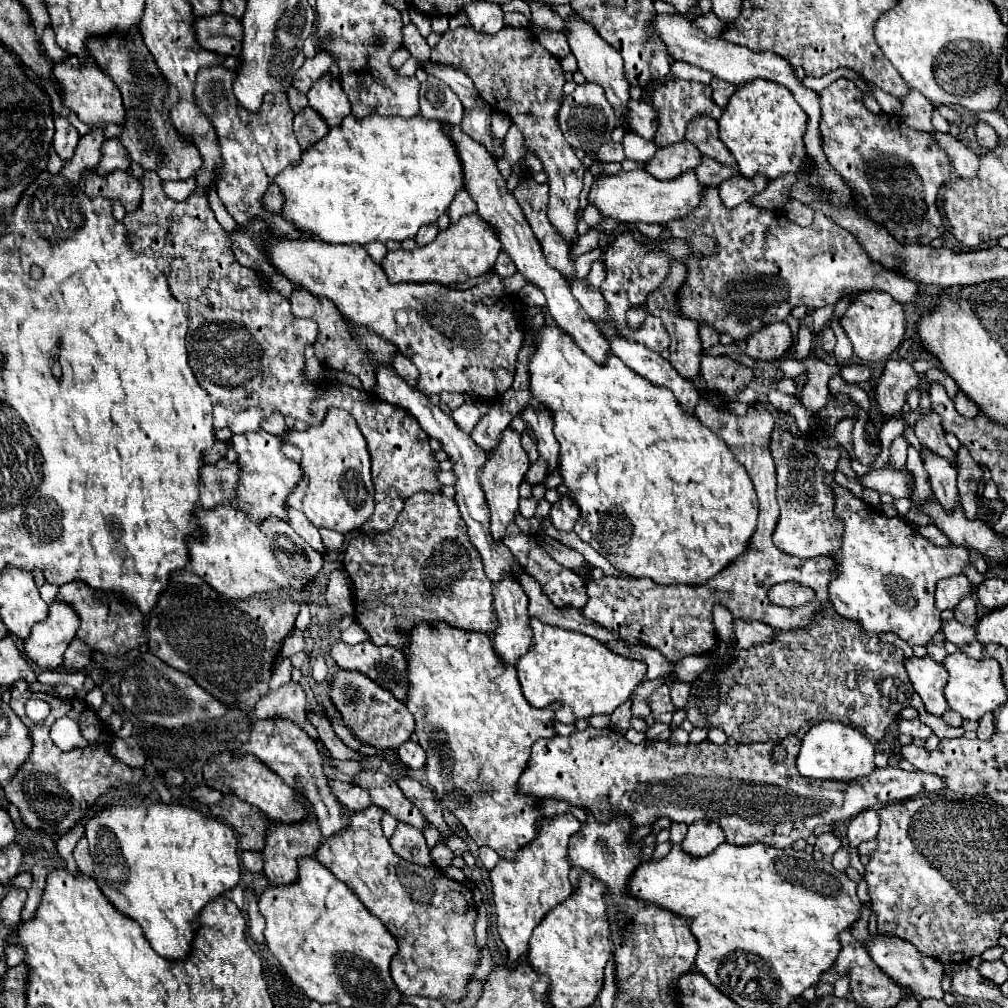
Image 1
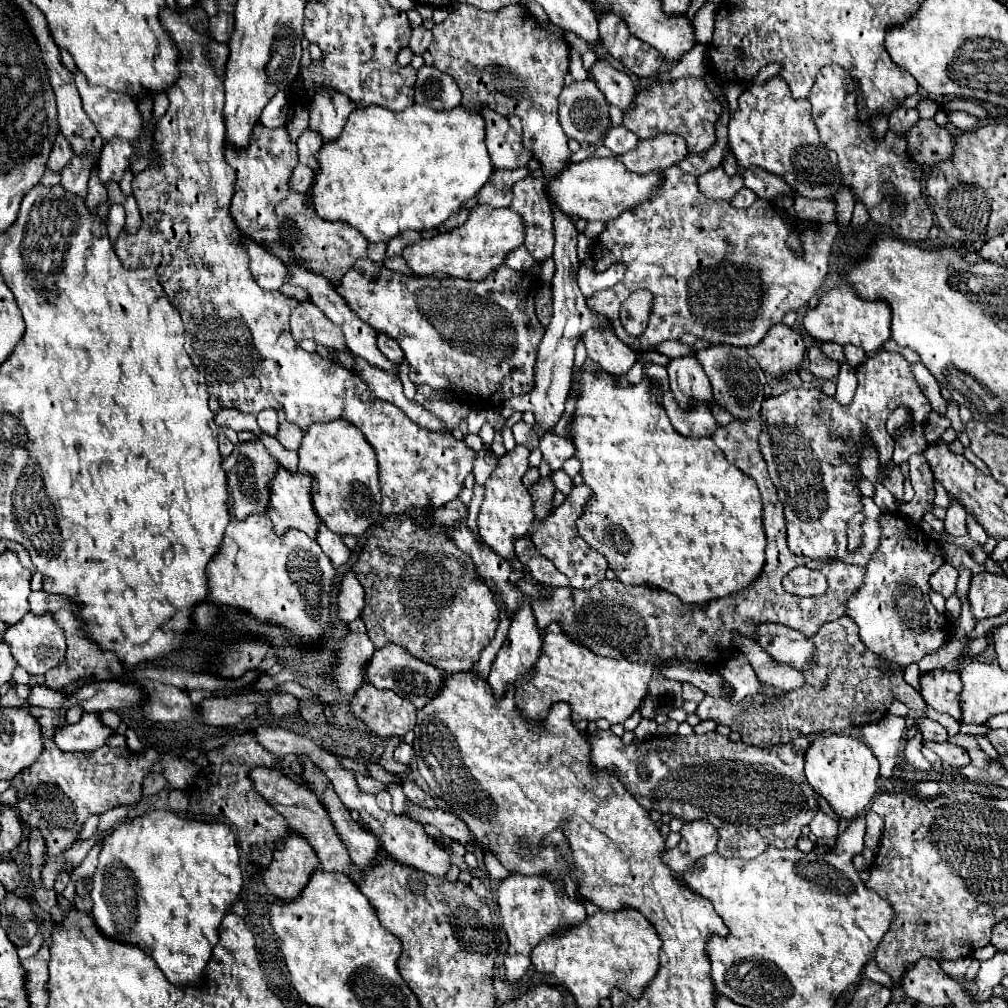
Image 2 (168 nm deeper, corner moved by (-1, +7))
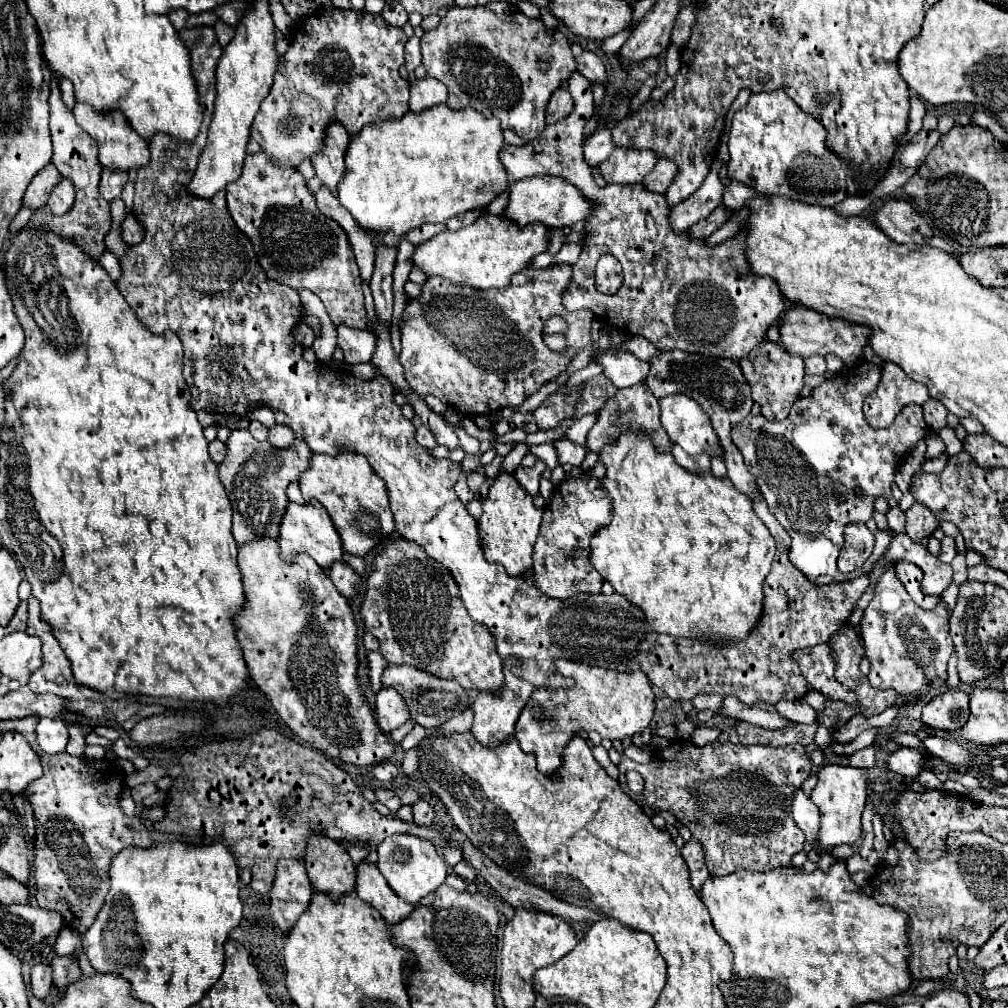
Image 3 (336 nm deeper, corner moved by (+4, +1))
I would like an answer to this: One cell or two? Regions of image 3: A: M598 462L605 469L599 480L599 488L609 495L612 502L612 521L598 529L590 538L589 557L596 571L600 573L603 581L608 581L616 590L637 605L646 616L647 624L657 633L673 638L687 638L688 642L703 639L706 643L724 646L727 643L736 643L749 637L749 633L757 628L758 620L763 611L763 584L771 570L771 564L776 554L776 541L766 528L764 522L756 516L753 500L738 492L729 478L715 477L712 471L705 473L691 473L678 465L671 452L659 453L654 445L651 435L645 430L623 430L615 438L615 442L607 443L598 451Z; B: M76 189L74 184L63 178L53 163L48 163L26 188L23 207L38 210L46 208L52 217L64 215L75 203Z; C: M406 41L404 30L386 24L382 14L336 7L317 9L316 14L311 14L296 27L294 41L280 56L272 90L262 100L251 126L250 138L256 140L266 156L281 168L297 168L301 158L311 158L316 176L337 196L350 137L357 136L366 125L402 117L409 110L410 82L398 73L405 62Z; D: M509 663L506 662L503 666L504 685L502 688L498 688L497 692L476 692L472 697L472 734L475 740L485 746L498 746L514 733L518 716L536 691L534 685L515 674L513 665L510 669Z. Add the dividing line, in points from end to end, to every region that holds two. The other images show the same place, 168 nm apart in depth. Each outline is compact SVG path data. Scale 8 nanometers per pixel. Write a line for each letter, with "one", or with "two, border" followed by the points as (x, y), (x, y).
A: one
B: two, border (63, 178), (49, 193), (46, 207)
C: two, border (351, 135), (340, 123), (332, 122), (324, 130), (320, 147), (311, 157)
D: one

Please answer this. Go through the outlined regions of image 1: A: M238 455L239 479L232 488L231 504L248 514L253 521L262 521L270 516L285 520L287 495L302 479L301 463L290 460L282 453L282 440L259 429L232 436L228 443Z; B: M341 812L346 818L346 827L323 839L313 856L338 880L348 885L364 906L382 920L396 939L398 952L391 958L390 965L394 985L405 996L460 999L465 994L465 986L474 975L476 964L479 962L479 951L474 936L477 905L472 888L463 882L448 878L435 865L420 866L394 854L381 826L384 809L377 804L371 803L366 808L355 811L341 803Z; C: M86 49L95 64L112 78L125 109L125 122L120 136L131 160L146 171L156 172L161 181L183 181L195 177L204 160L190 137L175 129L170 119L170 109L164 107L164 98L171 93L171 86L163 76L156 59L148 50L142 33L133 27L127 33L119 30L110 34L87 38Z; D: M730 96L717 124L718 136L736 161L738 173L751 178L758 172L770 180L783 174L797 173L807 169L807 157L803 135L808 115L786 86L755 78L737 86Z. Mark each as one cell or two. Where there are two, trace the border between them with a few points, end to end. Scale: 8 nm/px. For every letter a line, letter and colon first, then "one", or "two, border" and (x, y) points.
A: one
B: one
C: one
D: one

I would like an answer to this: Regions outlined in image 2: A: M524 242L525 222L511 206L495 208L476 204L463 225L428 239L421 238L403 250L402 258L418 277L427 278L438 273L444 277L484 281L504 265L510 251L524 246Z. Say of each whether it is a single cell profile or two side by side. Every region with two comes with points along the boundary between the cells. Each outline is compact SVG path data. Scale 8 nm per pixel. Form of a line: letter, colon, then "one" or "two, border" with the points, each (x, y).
A: one

